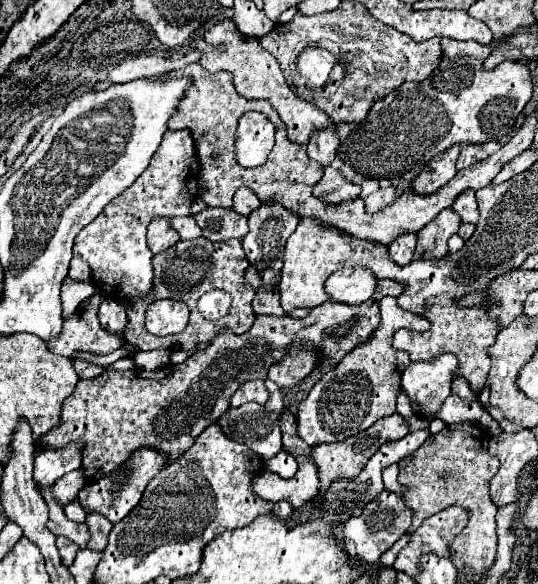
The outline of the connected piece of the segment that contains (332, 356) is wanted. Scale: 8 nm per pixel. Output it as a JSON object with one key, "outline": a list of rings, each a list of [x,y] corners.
{"outline":[[[379,280],[373,296],[367,302],[357,304],[357,306],[327,300],[325,304],[313,308],[309,312],[309,316],[299,318],[299,320],[289,318],[289,316],[279,318],[279,316],[263,314],[263,316],[255,318],[255,324],[245,334],[233,334],[229,328],[223,328],[209,342],[209,346],[205,350],[191,354],[183,364],[177,364],[177,366],[169,364],[169,366],[163,366],[153,372],[147,372],[141,368],[131,368],[127,372],[109,370],[97,378],[79,380],[73,394],[61,406],[59,424],[39,438],[37,450],[39,452],[41,450],[55,450],[55,448],[65,448],[71,442],[83,442],[81,472],[87,482],[95,482],[97,478],[103,478],[103,476],[119,470],[133,456],[133,452],[137,452],[141,448],[153,448],[157,452],[163,452],[167,456],[167,462],[165,462],[165,466],[167,466],[167,464],[175,462],[183,452],[187,452],[193,446],[195,438],[229,408],[229,400],[241,384],[245,384],[249,380],[265,380],[269,366],[279,362],[281,358],[285,358],[291,344],[305,344],[307,342],[307,346],[313,346],[313,350],[319,352],[319,356],[321,356],[317,370],[321,370],[323,366],[335,366],[343,360],[345,354],[349,354],[353,348],[357,348],[359,344],[363,344],[371,338],[371,334],[375,332],[375,326],[381,320],[379,318],[379,300],[385,296],[397,298],[401,294],[401,290],[403,290],[403,286],[399,286],[399,282]]]}

